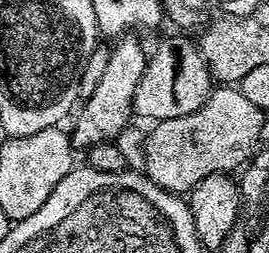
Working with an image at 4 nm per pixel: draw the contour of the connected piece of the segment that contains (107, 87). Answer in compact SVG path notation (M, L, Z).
M132 35L123 36L110 50L108 64L94 94L83 102L83 107L74 129L70 131L73 146L89 149L99 142L112 141L129 126L134 111L138 83L145 73L147 54Z

